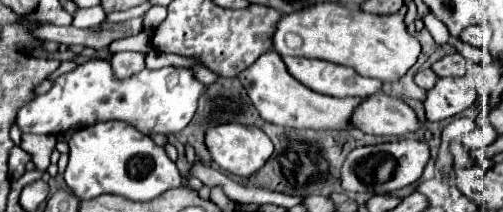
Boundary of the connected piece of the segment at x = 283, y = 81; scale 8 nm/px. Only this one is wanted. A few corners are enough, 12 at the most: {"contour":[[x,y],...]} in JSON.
{"contour":[[276,50],[238,80],[272,124],[346,130],[360,98],[306,90]]}

